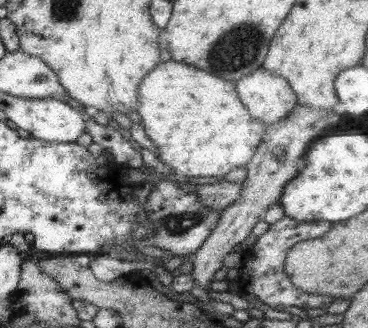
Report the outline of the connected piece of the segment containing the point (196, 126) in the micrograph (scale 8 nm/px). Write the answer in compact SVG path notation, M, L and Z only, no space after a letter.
M161 61L147 76L143 77L138 88L137 112L143 116L143 128L147 136L161 150L159 160L163 160L171 172L179 174L182 179L202 181L222 177L236 168L251 162L257 147L266 135L266 126L255 120L243 108L243 102L237 96L235 82L223 80L217 74L187 66L182 62Z

